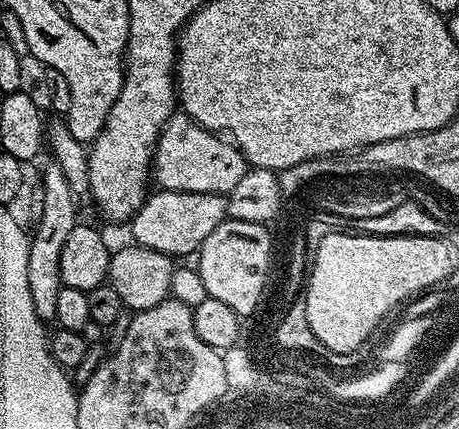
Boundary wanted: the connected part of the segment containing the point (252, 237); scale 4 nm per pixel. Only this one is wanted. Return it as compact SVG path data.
M228 218L217 226L217 230L213 230L213 234L209 234L209 238L205 238L198 250L197 267L208 296L217 298L217 302L225 302L225 306L229 306L229 310L236 312L240 318L249 317L258 299L271 235L267 224Z

